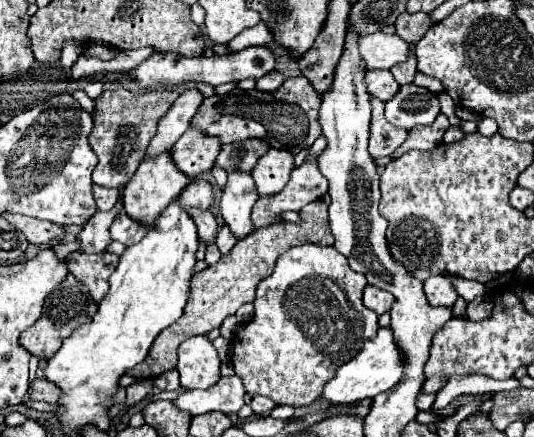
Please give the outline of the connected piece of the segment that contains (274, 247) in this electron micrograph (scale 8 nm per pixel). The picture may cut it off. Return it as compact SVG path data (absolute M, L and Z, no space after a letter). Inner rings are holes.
M320 199L316 203L308 203L308 207L304 207L300 213L300 223L276 223L272 227L264 227L264 229L256 229L254 233L250 233L248 237L240 239L230 253L226 253L216 265L196 273L192 277L192 285L190 285L190 297L188 303L184 307L184 315L170 325L168 329L164 329L158 337L156 343L152 345L148 357L144 363L136 365L132 371L128 371L134 377L142 377L142 379L154 379L164 371L170 371L176 367L176 349L178 345L192 337L192 335L208 335L212 329L220 327L222 321L230 315L234 315L238 311L240 305L244 303L252 303L256 297L256 287L262 279L266 279L276 265L276 259L288 251L290 247L296 245L306 245L306 243L314 243L314 245L334 245L334 237L330 233L328 227L328 205Z

